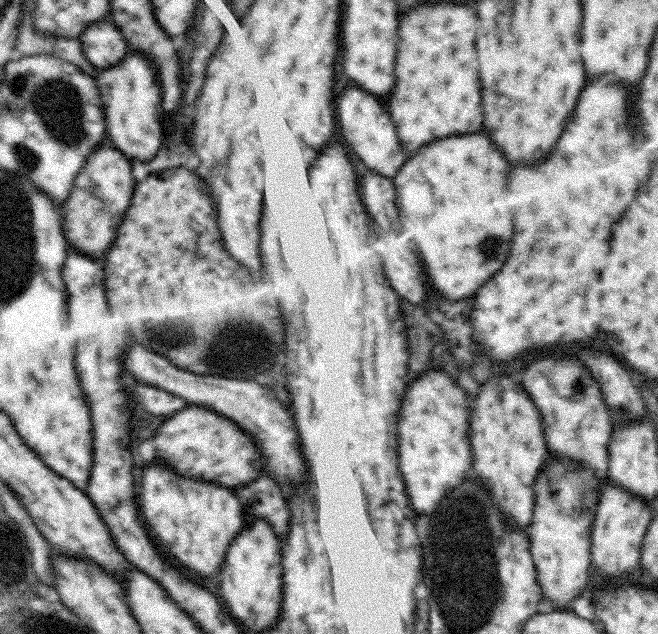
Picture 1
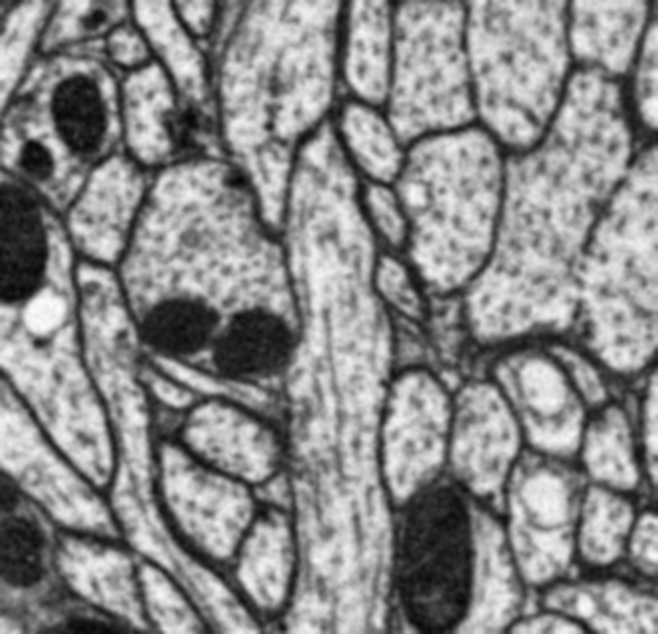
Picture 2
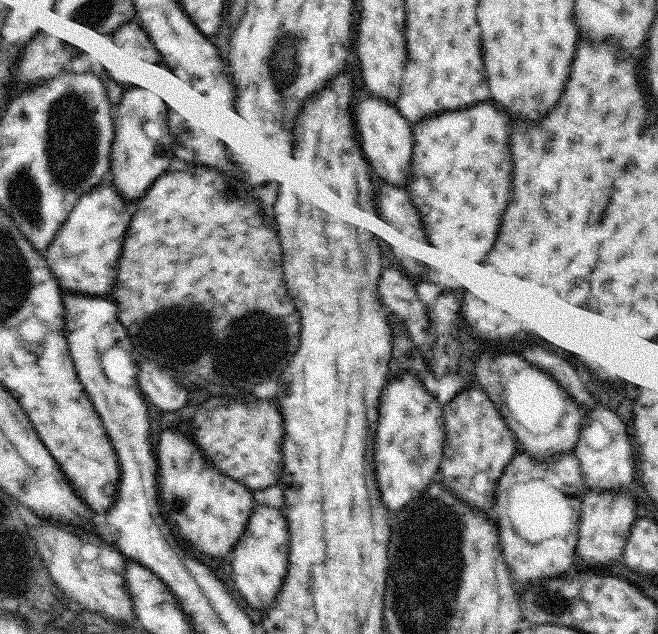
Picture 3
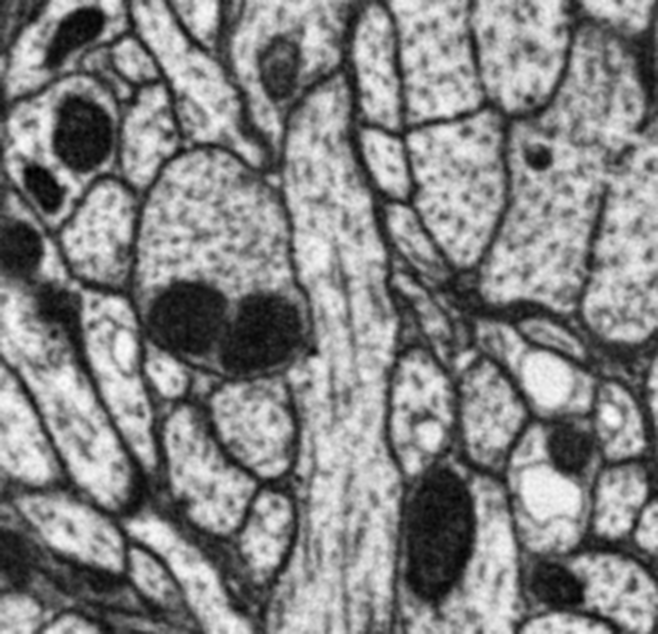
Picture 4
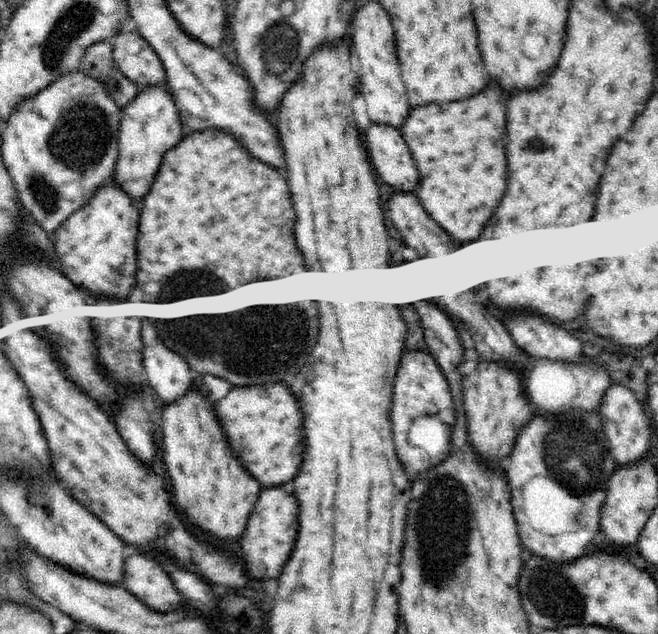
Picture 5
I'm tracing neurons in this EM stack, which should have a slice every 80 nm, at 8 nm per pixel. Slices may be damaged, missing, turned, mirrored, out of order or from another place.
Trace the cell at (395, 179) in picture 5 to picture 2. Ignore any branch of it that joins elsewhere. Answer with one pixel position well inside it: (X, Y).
(376, 150)

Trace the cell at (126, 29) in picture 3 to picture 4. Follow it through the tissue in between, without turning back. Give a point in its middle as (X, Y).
(131, 60)

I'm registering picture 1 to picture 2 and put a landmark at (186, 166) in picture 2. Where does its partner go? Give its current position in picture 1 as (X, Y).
(167, 172)

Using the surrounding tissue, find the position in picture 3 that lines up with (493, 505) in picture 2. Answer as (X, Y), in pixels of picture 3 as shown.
(483, 523)

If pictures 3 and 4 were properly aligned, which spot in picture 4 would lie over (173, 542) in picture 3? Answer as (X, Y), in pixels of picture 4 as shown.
(177, 535)

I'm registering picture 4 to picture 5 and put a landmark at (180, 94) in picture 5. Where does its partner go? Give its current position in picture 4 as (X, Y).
(182, 104)

